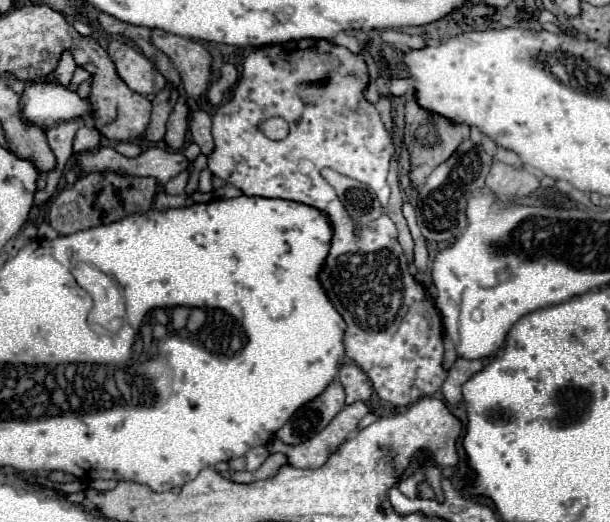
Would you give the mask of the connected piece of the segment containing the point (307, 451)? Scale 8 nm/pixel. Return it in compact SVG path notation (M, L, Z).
M355 402L351 406L345 406L319 434L313 438L301 442L301 444L285 444L279 438L273 438L267 448L271 454L281 452L287 456L287 462L297 468L319 468L323 460L327 460L329 452L333 452L343 440L347 438L349 432L357 430L359 420L367 414L367 406L363 402Z

